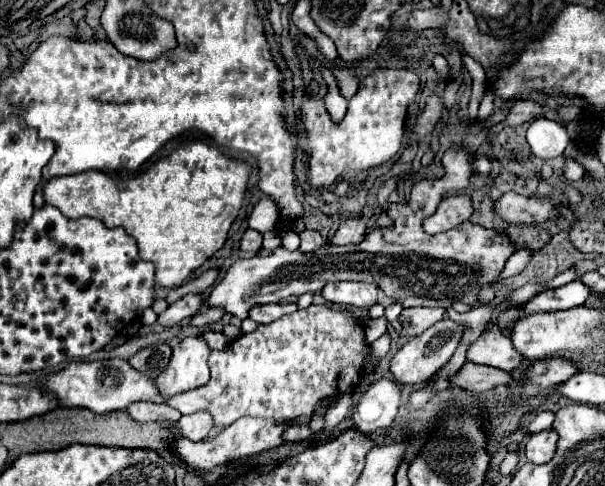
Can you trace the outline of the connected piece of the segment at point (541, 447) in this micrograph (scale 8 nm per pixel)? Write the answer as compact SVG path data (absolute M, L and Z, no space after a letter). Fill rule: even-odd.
M549 427L537 435L531 435L531 439L525 445L527 461L539 463L539 465L551 461L555 451L557 451L557 441L559 441L559 435L553 427Z

